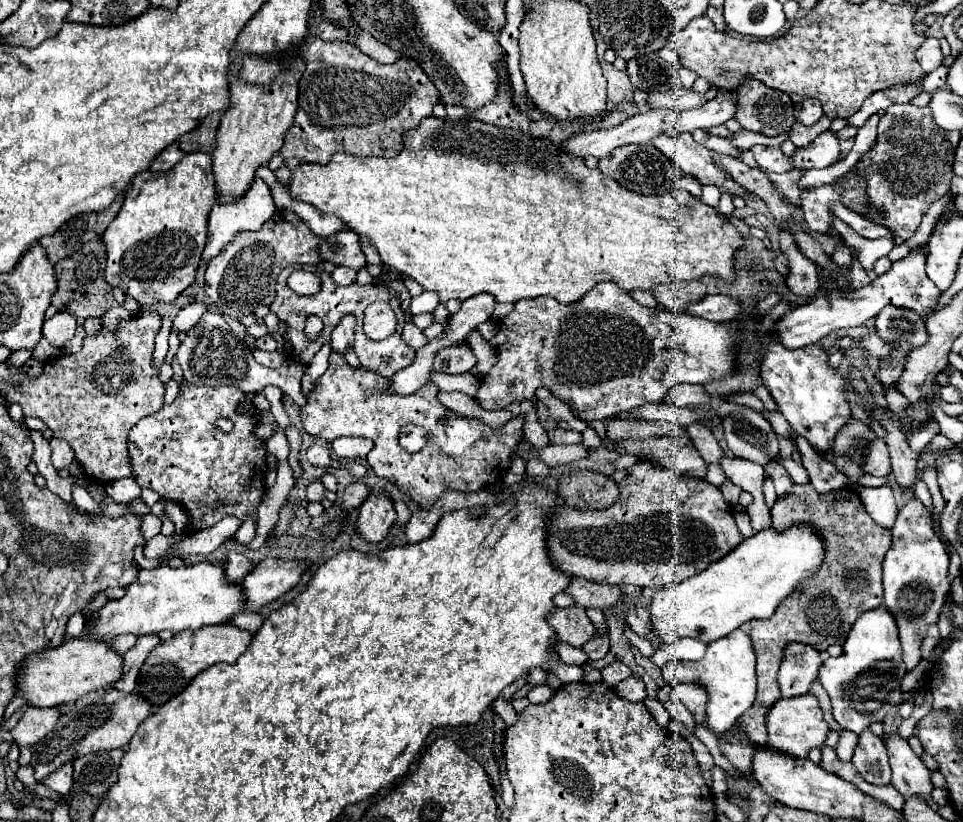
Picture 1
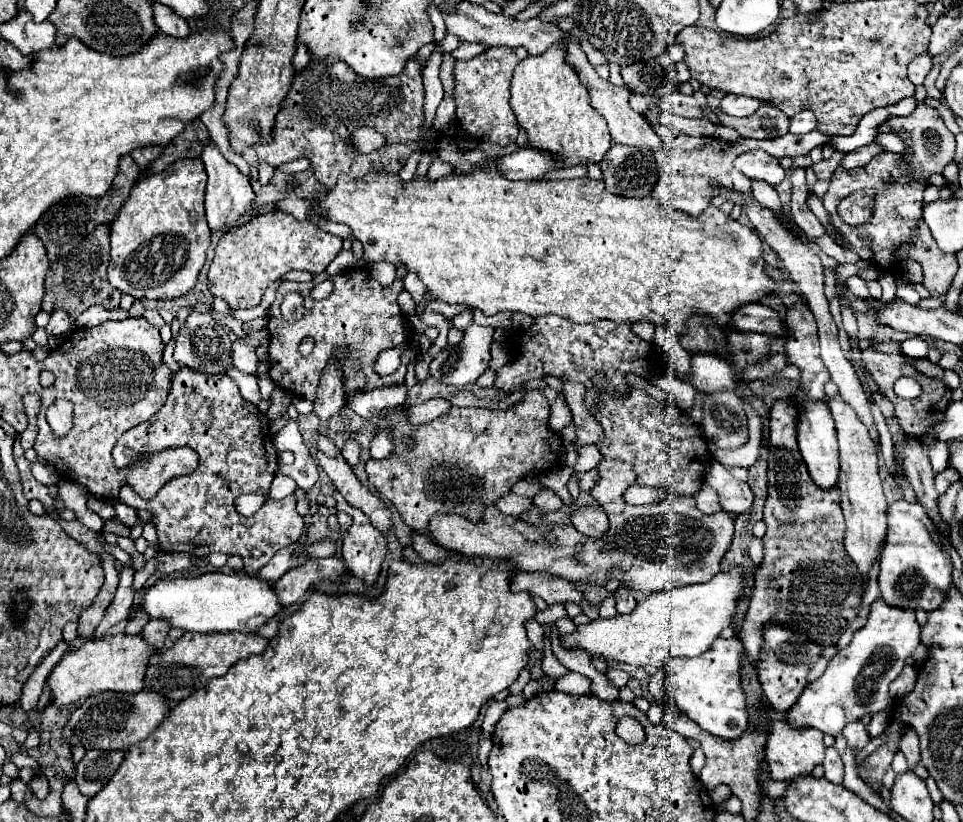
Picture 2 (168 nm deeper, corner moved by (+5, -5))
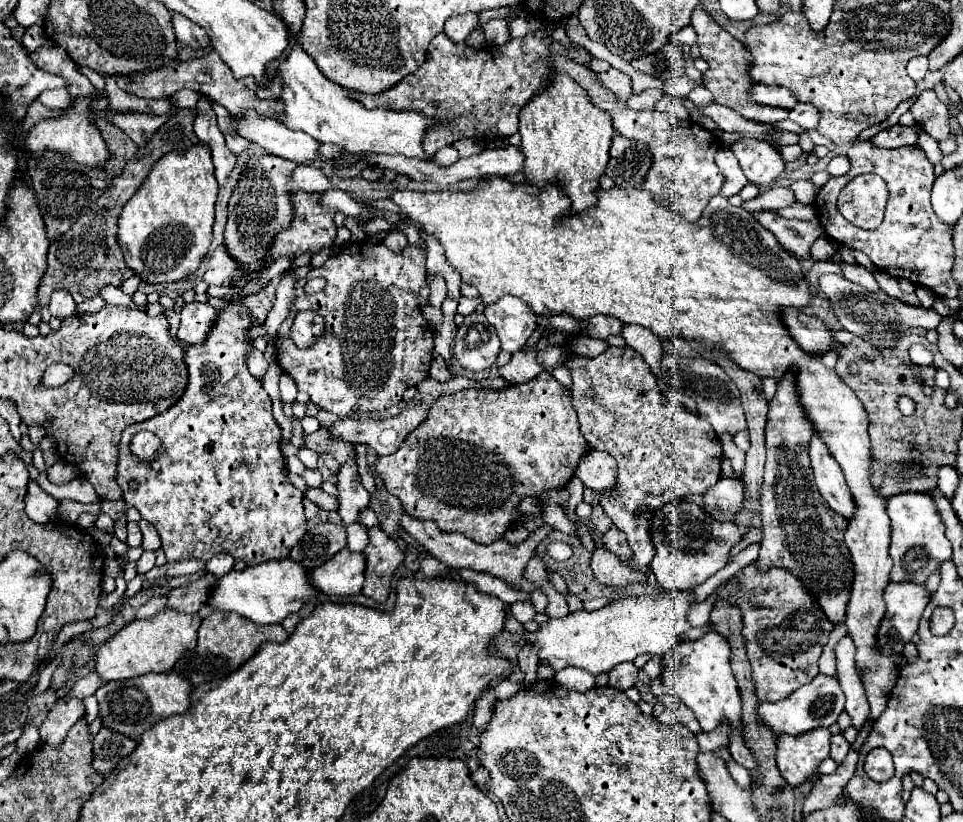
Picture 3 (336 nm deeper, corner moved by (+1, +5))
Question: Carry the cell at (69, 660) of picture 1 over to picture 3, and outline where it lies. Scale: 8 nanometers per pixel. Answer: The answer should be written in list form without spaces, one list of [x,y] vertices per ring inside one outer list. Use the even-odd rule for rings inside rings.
[[[162,609],[150,619],[136,619],[98,649],[94,671],[104,681],[122,681],[146,673],[166,673],[186,651],[196,649],[200,623],[202,617],[178,613],[174,609]]]

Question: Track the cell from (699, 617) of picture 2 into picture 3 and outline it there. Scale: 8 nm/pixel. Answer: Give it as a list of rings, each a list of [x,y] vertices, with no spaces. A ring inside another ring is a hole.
[[[662,593],[652,597],[626,597],[608,603],[598,611],[576,611],[562,619],[548,619],[534,633],[524,633],[522,639],[538,647],[538,663],[548,665],[558,673],[564,667],[580,667],[592,675],[608,673],[624,661],[634,661],[642,653],[664,657],[678,643],[678,635],[688,629],[686,613],[692,607],[690,595]]]

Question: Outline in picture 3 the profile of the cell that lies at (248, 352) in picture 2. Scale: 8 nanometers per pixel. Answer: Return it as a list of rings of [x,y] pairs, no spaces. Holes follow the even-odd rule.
[[[252,349],[250,357],[248,357],[248,369],[250,369],[250,373],[252,373],[254,377],[258,377],[258,379],[266,373],[268,361],[264,359],[264,355],[262,355],[258,349]]]

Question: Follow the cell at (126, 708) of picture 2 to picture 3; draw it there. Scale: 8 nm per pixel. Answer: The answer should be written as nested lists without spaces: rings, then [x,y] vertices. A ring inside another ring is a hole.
[[[160,673],[160,675],[140,675],[126,681],[108,681],[96,691],[100,703],[100,717],[104,727],[110,727],[126,737],[140,739],[144,731],[148,731],[158,721],[186,713],[190,707],[190,693],[192,685],[178,673]]]

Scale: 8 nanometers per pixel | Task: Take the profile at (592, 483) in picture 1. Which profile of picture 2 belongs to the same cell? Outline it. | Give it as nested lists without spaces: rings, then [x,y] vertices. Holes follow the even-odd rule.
[[[596,503],[592,507],[588,507],[588,505],[578,507],[570,515],[570,519],[572,519],[572,525],[588,537],[602,537],[608,529],[608,517],[606,517],[600,503]]]

